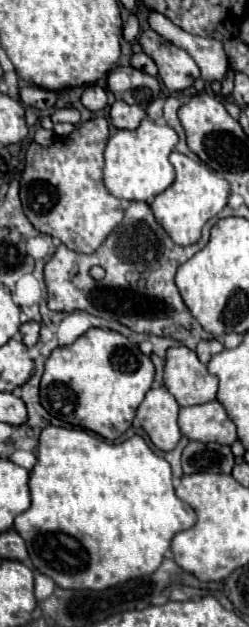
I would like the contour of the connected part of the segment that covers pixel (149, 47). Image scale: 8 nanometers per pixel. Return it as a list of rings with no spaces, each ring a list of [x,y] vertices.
[[[147,29],[139,35],[139,43],[143,47],[143,53],[147,53],[157,63],[159,77],[163,79],[167,89],[187,89],[199,77],[199,67],[195,65],[191,55],[165,41],[159,33]]]

